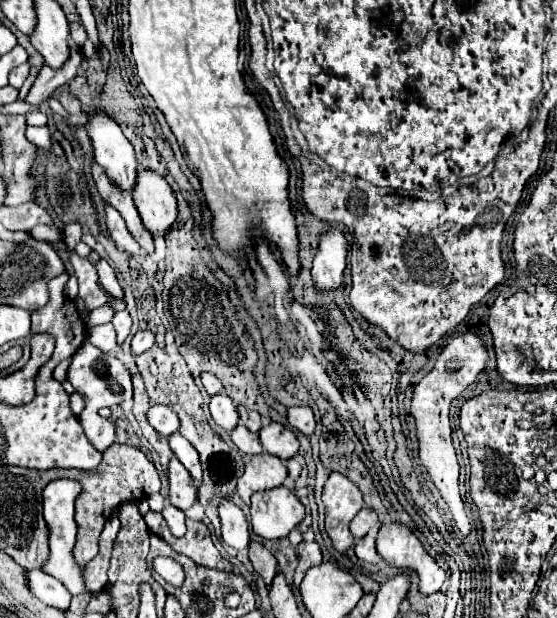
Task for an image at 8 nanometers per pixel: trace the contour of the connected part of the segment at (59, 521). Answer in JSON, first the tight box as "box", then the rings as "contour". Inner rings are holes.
{"box":[42,480,85,594],"contour":[[[53,480],[49,486],[45,486],[43,490],[43,516],[45,522],[49,526],[49,560],[42,567],[42,571],[53,578],[57,578],[59,582],[65,584],[65,588],[71,594],[79,594],[85,592],[85,578],[83,578],[83,566],[79,566],[73,558],[73,548],[75,548],[75,538],[77,538],[77,524],[73,520],[73,504],[75,498],[81,494],[81,484],[77,480]]]}

